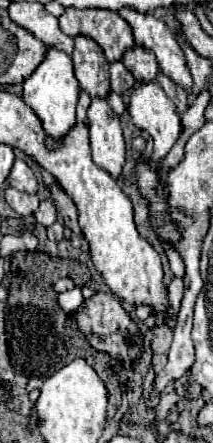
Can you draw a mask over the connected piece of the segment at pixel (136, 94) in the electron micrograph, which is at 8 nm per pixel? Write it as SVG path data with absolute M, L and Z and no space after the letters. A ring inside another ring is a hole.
M143 83L131 93L129 115L139 129L145 129L151 135L153 165L159 165L183 131L175 103L157 83Z

